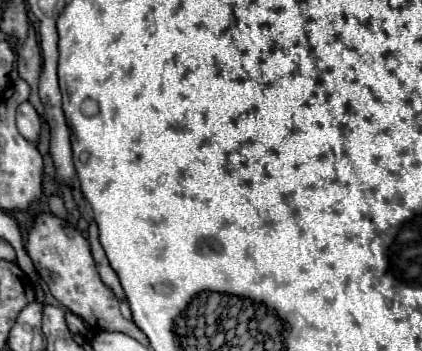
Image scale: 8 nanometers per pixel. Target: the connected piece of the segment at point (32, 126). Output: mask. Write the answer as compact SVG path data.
M24 101L24 103L18 105L16 125L18 125L18 131L20 131L26 139L30 139L30 141L36 143L36 139L38 139L38 135L40 135L42 123L40 123L40 117L38 117L38 113L36 113L36 109L34 109L34 105L32 105L30 101Z

